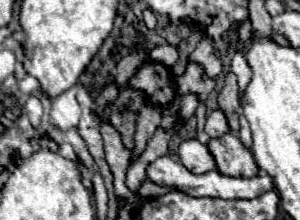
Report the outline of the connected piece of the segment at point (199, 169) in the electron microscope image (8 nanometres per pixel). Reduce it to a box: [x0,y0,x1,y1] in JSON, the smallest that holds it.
[177,139,215,173]

